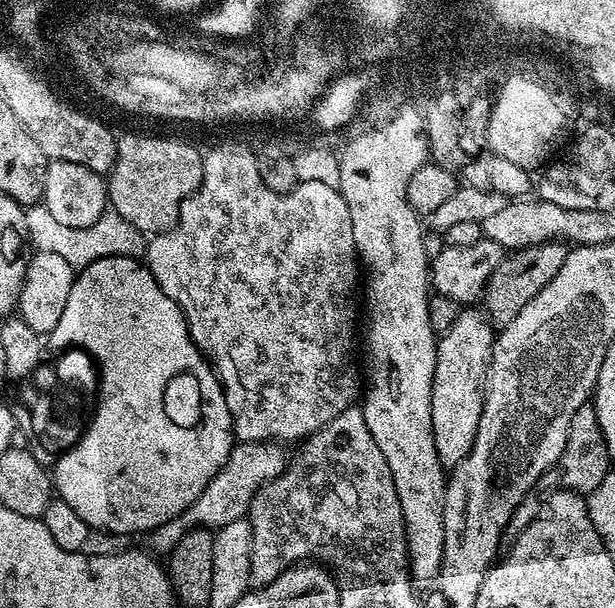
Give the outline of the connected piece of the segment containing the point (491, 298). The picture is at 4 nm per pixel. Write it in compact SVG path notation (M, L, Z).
M548 243L545 245L530 245L528 249L520 249L512 252L504 260L503 264L493 271L493 275L487 280L487 288L484 289L481 305L484 305L485 316L496 330L505 328L513 319L517 319L519 312L524 309L525 303L561 271L561 263L565 263L568 246L563 243Z

